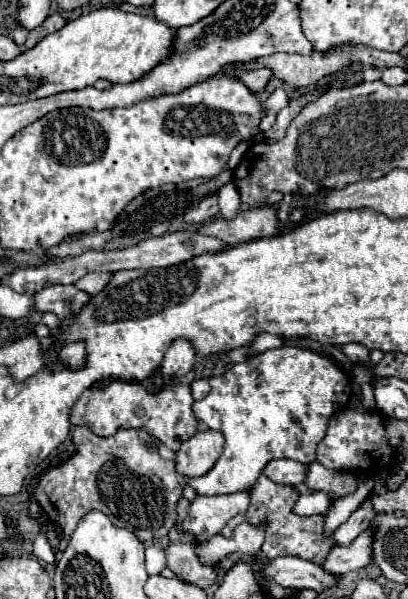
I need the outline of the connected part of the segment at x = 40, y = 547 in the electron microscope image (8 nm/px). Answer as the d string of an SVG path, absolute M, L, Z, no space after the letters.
M42 528L42 530L38 532L38 536L34 538L34 554L36 554L40 560L44 560L46 564L55 562L55 554L50 550L50 540L46 538L44 528Z

